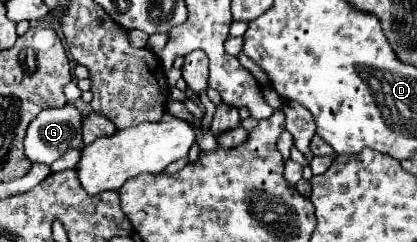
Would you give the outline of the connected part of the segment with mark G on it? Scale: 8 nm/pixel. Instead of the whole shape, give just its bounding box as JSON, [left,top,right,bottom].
[25,104,83,164]

